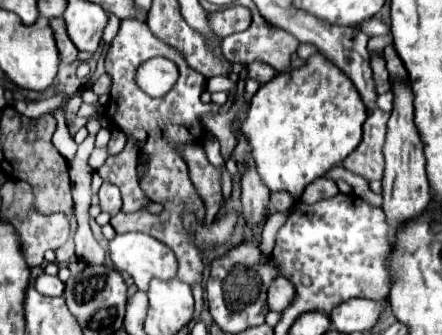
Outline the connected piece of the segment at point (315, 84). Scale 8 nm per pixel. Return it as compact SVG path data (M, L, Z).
M314 54L304 66L294 68L286 74L278 74L270 82L262 84L260 90L250 100L248 118L242 124L244 134L252 146L252 156L256 158L256 170L264 184L272 190L288 190L298 198L308 184L322 178L330 168L342 162L362 140L362 124L366 120L366 106L346 74L336 68L322 54Z

